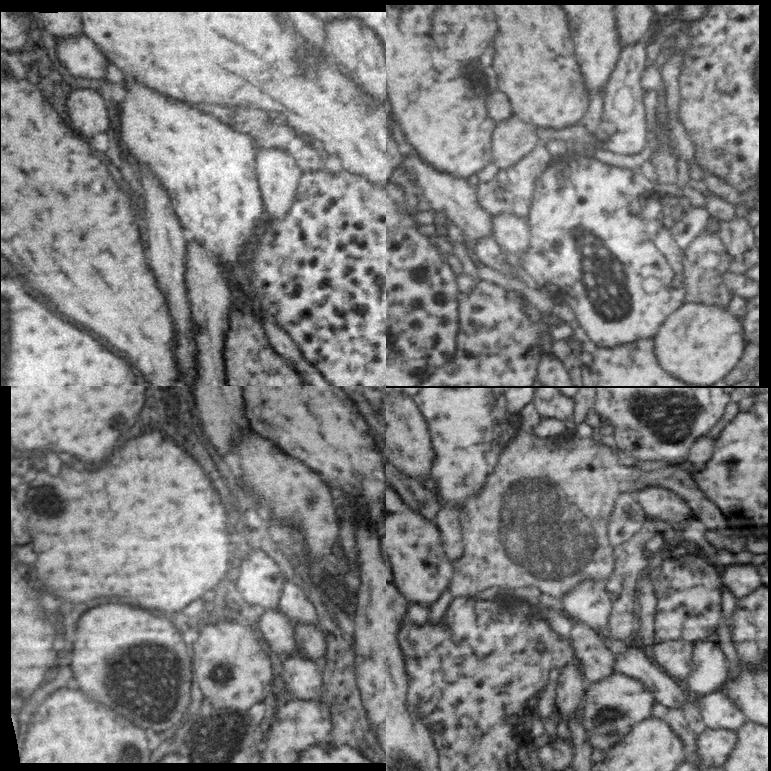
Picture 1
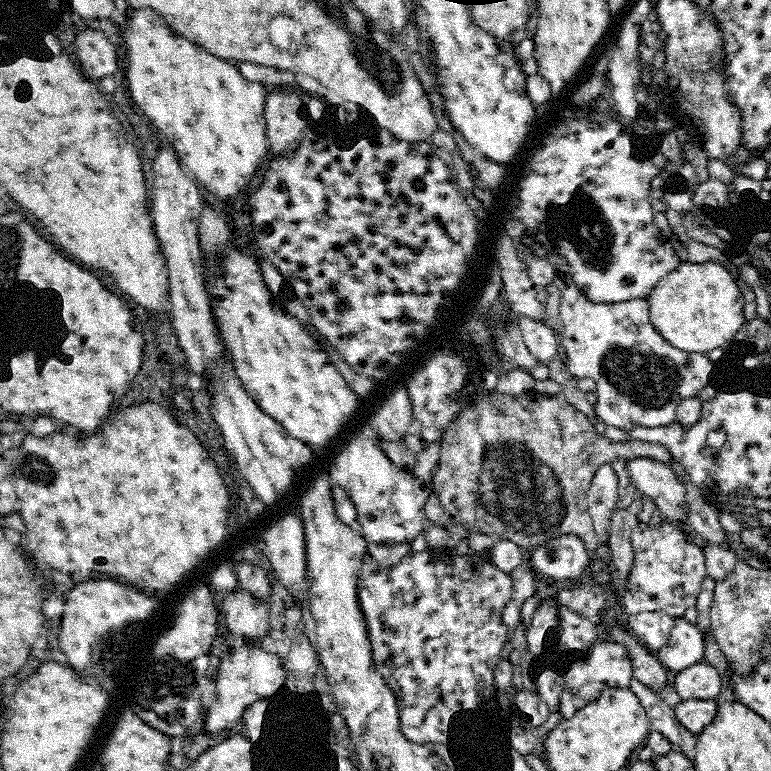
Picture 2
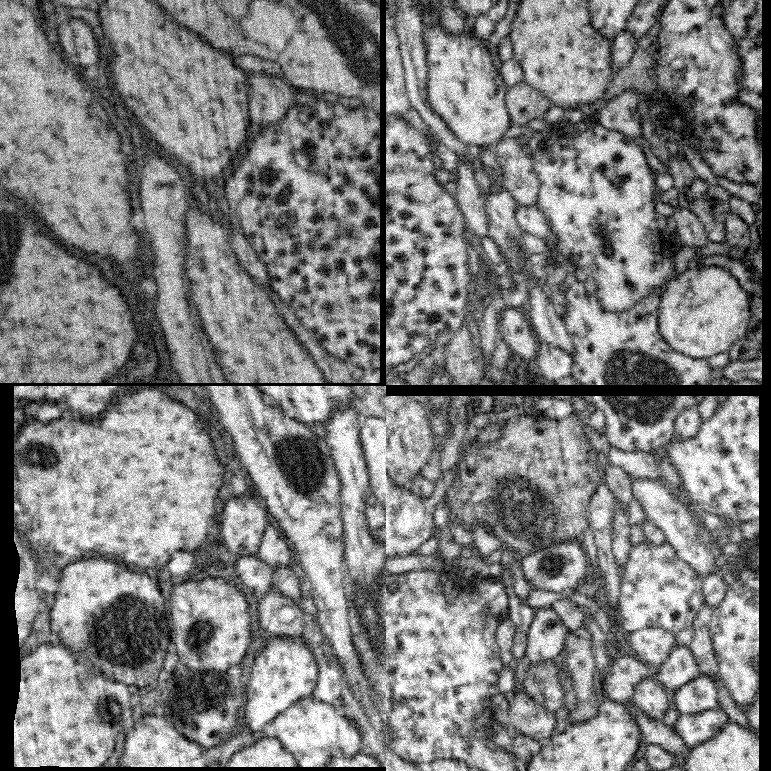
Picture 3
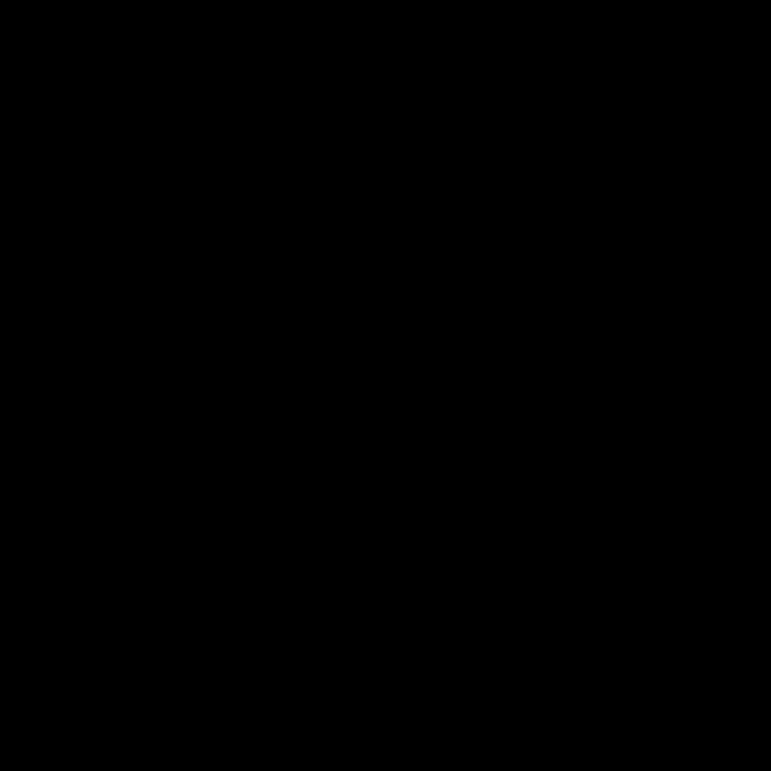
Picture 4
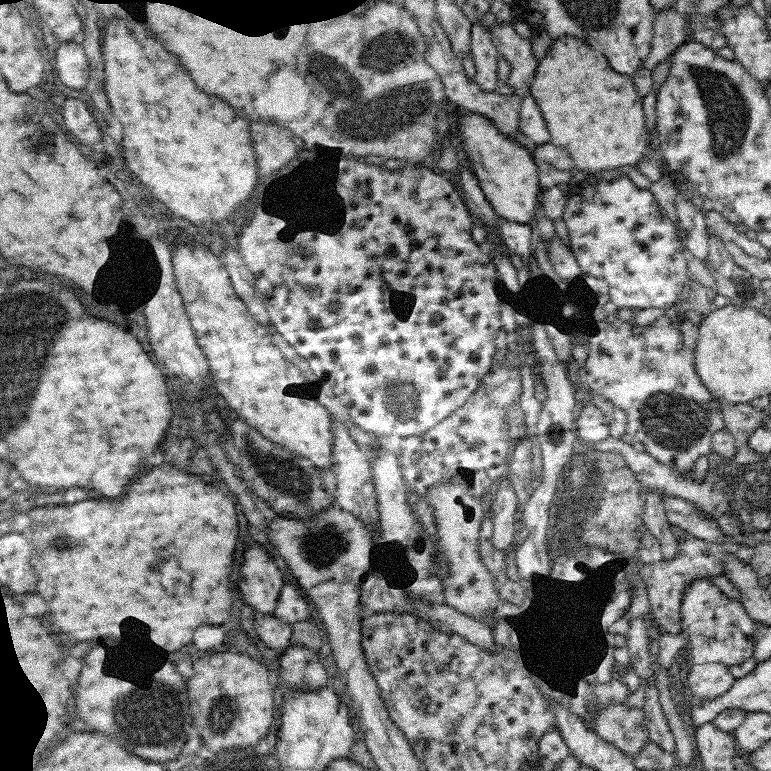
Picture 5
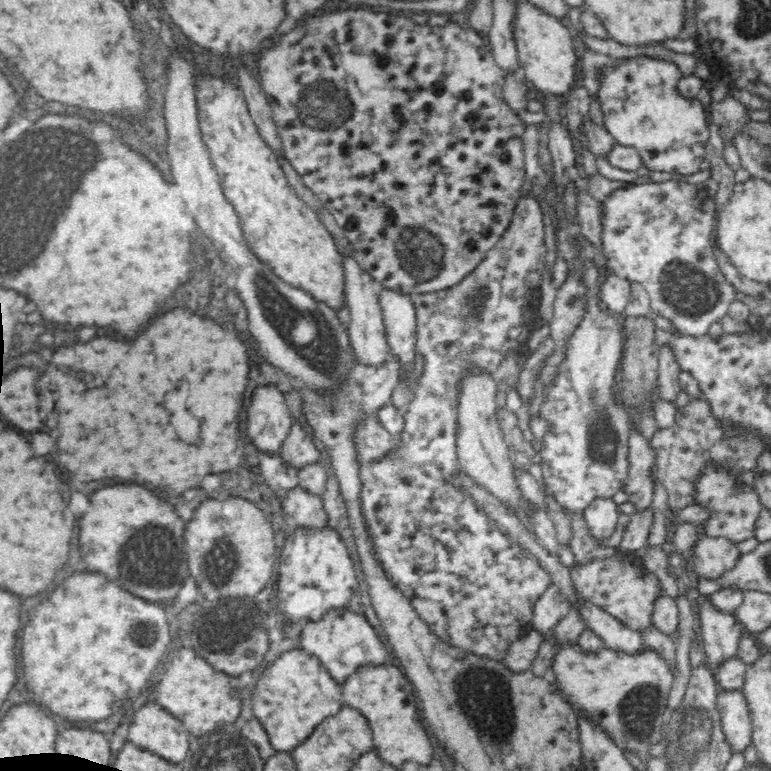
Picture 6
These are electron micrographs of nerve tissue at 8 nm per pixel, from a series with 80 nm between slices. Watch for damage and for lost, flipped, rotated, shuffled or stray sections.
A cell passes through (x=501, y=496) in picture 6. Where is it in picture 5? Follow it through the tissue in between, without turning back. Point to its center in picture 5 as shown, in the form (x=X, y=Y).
(x=469, y=588)

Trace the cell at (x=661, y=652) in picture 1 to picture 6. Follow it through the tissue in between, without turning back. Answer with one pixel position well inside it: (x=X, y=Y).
(x=713, y=557)

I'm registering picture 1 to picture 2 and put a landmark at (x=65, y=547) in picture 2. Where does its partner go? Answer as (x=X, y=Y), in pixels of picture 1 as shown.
(x=74, y=575)

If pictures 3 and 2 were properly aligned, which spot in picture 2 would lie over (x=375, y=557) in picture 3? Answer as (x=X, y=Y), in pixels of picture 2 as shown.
(x=342, y=546)

